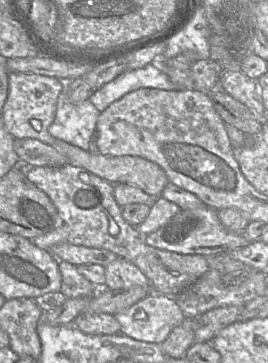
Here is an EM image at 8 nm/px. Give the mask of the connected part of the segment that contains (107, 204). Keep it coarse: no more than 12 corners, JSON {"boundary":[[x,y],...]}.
{"boundary":[[69,163],[26,176],[59,227],[31,240],[107,249],[140,269],[150,293],[177,296],[207,257],[149,246],[123,218],[113,184]]}

